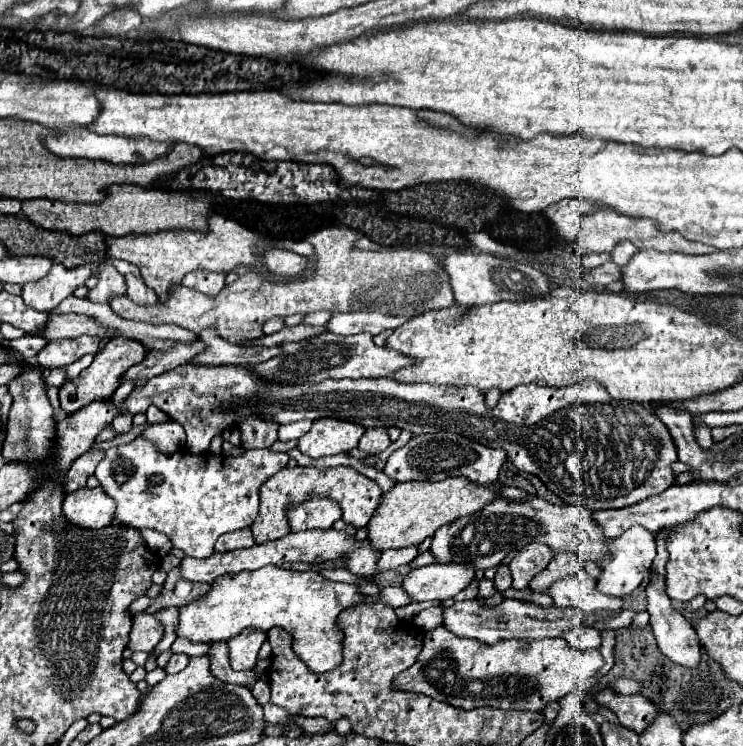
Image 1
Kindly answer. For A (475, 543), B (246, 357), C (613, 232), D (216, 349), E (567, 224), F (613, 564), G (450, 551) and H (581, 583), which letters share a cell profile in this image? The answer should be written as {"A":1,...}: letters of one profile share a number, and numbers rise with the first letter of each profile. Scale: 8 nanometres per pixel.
{"A":1,"B":2,"C":3,"D":2,"E":4,"F":5,"G":1,"H":6}

